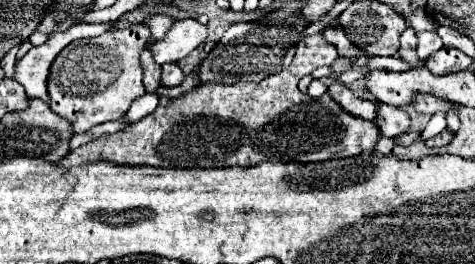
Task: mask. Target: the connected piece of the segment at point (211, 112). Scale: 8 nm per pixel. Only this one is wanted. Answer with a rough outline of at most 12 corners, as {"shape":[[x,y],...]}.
{"shape":[[298,80],[206,82],[58,166],[252,168],[358,156],[378,126]]}

